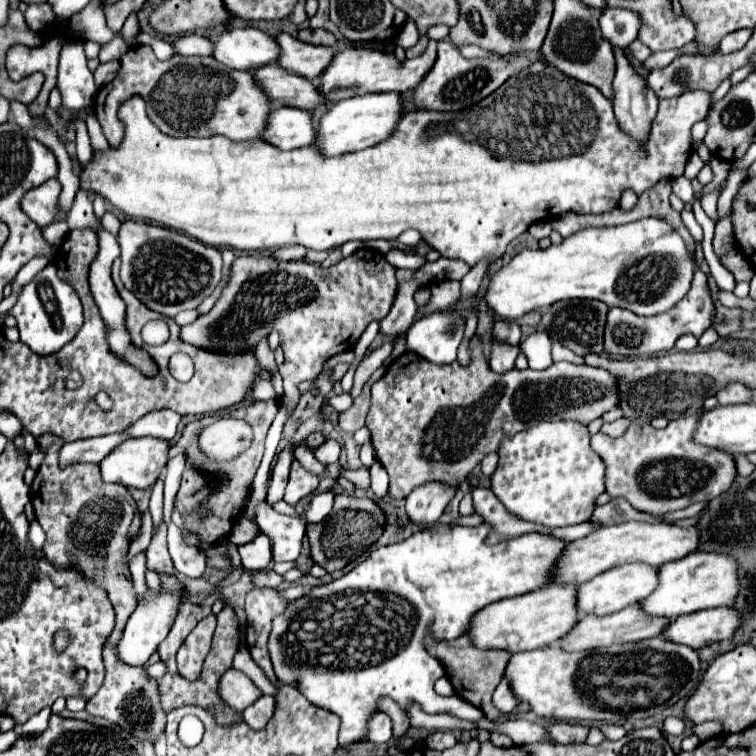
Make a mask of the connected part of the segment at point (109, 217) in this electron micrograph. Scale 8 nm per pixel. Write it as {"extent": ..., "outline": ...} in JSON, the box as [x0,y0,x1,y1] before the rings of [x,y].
{"extent":[101,211,119,235],"outline":[[[107,211],[105,215],[103,215],[103,219],[101,219],[101,225],[107,229],[107,231],[111,231],[113,235],[117,235],[117,231],[119,231],[119,217],[115,215],[115,213],[111,213],[111,211]]]}

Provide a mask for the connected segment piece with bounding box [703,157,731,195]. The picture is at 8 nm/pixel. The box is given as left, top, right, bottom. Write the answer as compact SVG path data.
M711 157L711 163L709 163L709 165L711 165L711 169L713 169L713 181L703 189L703 195L707 195L707 193L719 189L721 183L727 179L727 173L729 173L729 169L731 169L731 163L727 163L727 161L723 161L723 159L715 159L715 157Z

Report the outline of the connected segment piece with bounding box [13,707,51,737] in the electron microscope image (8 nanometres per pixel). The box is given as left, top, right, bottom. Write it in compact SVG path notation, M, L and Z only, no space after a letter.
M45 707L43 711L39 711L39 713L35 713L31 719L27 719L27 723L23 723L23 725L15 725L15 729L13 729L13 731L15 731L19 737L39 735L39 733L43 733L43 731L45 731L47 721L49 721L49 715L51 715L51 709L49 709L49 707Z

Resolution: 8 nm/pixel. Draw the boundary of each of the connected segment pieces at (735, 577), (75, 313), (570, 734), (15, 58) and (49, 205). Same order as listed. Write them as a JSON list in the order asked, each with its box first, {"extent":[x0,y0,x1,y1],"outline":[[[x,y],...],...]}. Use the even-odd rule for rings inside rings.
[{"extent":[641,551,739,619],"outline":[[[695,551],[683,559],[661,565],[659,585],[645,601],[641,601],[641,605],[649,615],[675,619],[701,609],[721,605],[733,607],[735,595],[739,595],[739,563],[735,563],[735,557],[713,551]]]},{"extent":[9,263,83,355],"outline":[[[49,263],[31,283],[27,283],[15,307],[9,311],[17,319],[17,329],[21,333],[21,341],[39,355],[51,355],[59,351],[59,347],[67,345],[83,325],[83,309],[75,289],[57,277],[57,269]]]},{"extent":[547,723,589,745],"outline":[[[549,723],[547,725],[547,733],[561,745],[569,745],[569,743],[583,743],[583,739],[589,733],[589,727],[581,725],[581,723]]]},{"extent":[6,37,63,117],"outline":[[[49,37],[45,45],[29,48],[24,45],[11,47],[6,55],[6,69],[12,80],[20,81],[24,77],[35,72],[45,75],[45,85],[37,99],[27,105],[31,117],[39,117],[47,109],[47,99],[51,89],[55,87],[57,79],[57,63],[59,63],[59,51],[63,47],[61,37]],[[26,72],[26,74],[24,74]]]},{"extent":[21,179,61,227],"outline":[[[49,179],[41,187],[27,191],[27,195],[23,195],[23,199],[21,199],[21,207],[39,227],[49,225],[53,221],[53,215],[55,215],[59,191],[61,191],[59,181]]]}]

